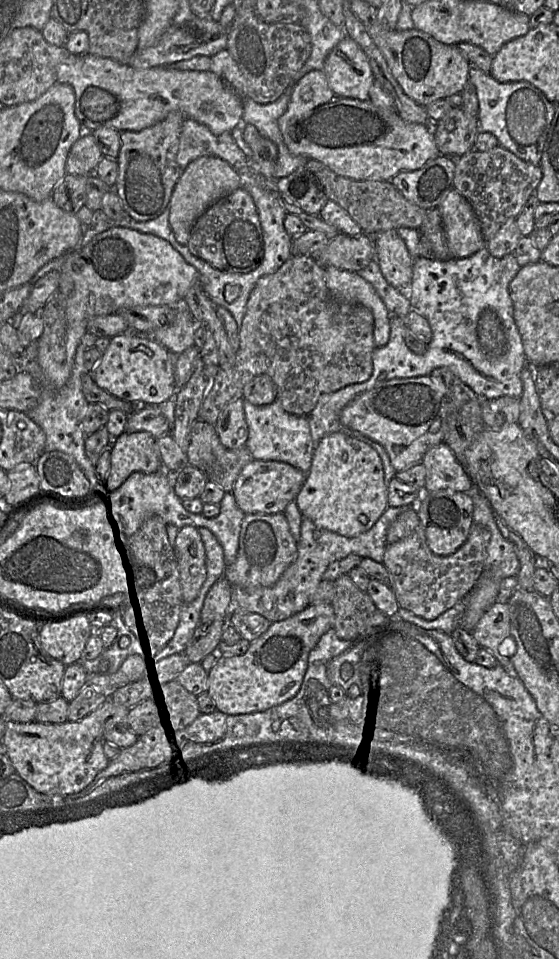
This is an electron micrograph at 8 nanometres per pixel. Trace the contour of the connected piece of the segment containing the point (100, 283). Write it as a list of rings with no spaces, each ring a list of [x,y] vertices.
[[[113,226],[84,246],[80,246],[79,242],[79,246],[64,254],[66,260],[60,273],[72,278],[74,292],[68,297],[61,315],[53,324],[44,327],[37,340],[37,362],[43,374],[43,389],[59,390],[65,386],[72,373],[76,349],[82,336],[87,333],[87,323],[91,318],[115,314],[121,309],[135,306],[176,306],[184,301],[188,290],[199,281],[198,271],[168,241],[123,226]]]

